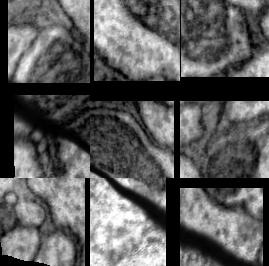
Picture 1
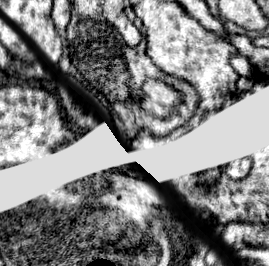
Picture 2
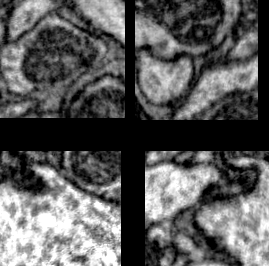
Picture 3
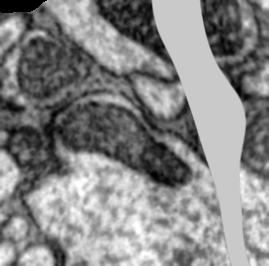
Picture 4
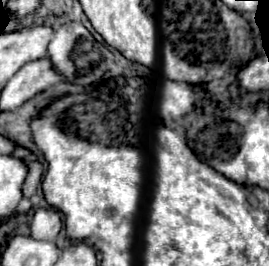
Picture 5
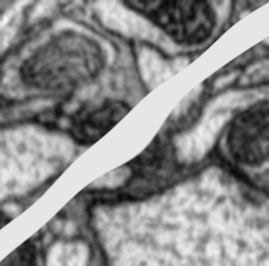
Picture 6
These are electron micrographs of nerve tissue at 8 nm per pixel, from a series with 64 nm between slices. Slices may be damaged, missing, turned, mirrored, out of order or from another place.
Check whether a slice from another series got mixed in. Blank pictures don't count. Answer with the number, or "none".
2

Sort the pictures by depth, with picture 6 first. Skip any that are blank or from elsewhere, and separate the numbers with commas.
6, 3, 4, 1, 5

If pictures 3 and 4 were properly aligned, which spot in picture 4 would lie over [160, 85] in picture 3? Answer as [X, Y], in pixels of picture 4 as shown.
[156, 97]

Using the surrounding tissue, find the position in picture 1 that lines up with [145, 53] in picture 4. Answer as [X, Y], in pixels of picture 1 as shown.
[163, 50]

